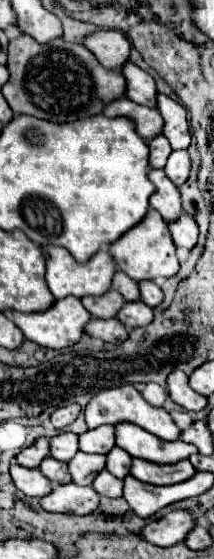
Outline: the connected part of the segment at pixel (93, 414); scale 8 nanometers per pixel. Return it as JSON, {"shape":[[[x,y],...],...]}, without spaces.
{"shape":[[[116,386],[116,388],[110,388],[110,390],[98,392],[98,394],[88,402],[84,414],[86,414],[86,424],[88,424],[88,428],[98,428],[98,426],[102,426],[102,424],[132,422],[132,424],[144,428],[146,432],[156,434],[158,438],[168,440],[168,442],[174,442],[174,440],[178,440],[178,436],[180,436],[180,428],[174,424],[172,416],[170,416],[164,408],[154,408],[154,406],[150,406],[134,386]]]}

